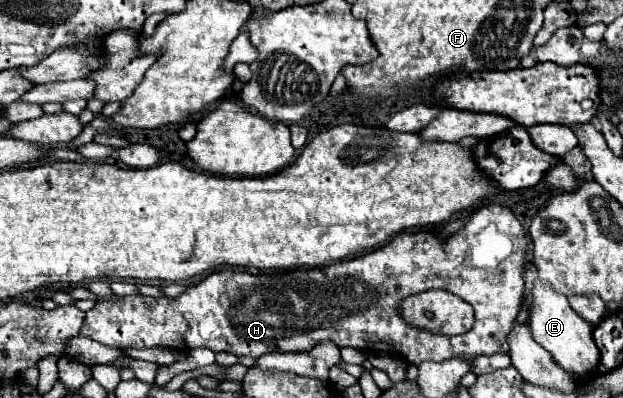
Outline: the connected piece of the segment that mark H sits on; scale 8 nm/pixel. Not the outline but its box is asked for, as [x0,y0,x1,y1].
[80,203,526,365]

